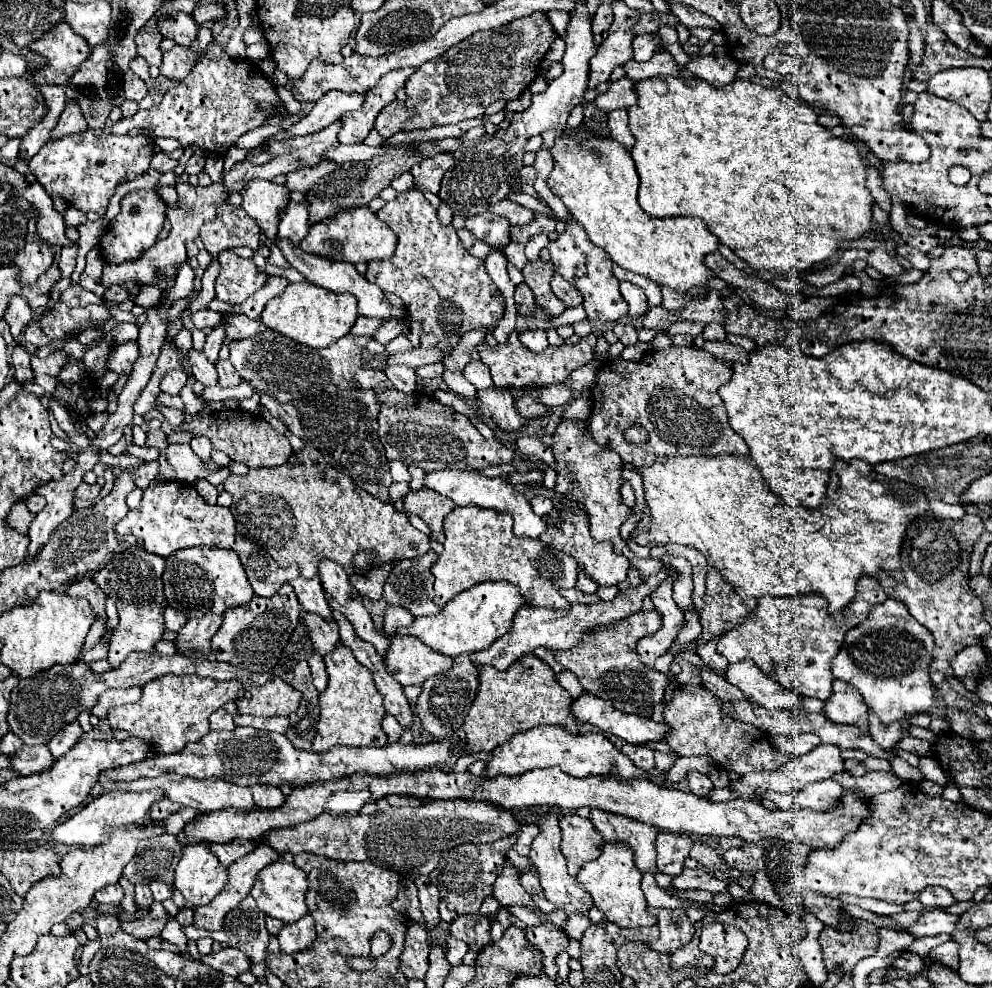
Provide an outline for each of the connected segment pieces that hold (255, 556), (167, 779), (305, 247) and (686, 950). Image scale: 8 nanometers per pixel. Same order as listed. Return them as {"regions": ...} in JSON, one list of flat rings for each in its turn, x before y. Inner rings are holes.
{"regions":[[[236,539,232,551,238,553,248,581,260,597,272,597,284,583,300,575,298,567,280,567,264,549,248,539]],[[158,775,154,779,136,779,132,783,108,783,102,779,96,787,92,787,90,795,92,797,98,797,100,793,104,791,114,791,114,789,122,789,122,791,138,791,138,789,150,789,150,787,162,787,164,789,164,795,166,799,170,801,176,801,176,803,182,803,184,807,192,807,196,811,216,811,216,809,244,809,244,811,254,811,258,807,254,807,254,799,248,791,248,787,238,787,230,781,222,781,222,779,206,779,206,781,200,781,200,779,190,779,190,777,180,777,180,775]],[[358,207,354,211,342,211,332,219,324,219,318,225,310,227,310,233,300,243,302,251,320,255,332,261,346,261,346,263,368,263,374,259,390,259,396,249,396,235,394,231,380,221,368,207]],[[694,935,694,939,686,947,680,947,678,951,672,953,670,965,674,969,678,969,680,965,706,965,708,967,708,957,710,955,706,955,698,949,698,937]]]}

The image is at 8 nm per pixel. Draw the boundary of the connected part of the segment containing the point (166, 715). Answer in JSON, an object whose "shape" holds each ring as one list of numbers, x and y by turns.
{"shape":[[166,675,144,685,140,701,132,705,112,707,108,711,108,723,114,739,124,741,138,737,152,745,152,755,166,755,182,751,186,743,198,741,210,733,208,717,230,701,238,701,244,695,240,681,216,681,198,675]]}

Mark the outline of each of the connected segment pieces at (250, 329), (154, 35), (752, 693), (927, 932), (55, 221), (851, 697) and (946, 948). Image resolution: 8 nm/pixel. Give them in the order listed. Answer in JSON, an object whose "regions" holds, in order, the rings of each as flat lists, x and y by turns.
{"regions":[[[232,313,226,317,226,337,232,341,248,339,262,333,266,327,260,319,248,319,242,313]],[[158,13,152,17,150,23,146,23,146,27,142,27,142,31,138,31,136,35,136,45,138,45,138,55,144,57,150,65,160,65,162,63,162,53,160,53,160,41,162,35,158,31,158,19,164,17,168,13]],[[750,659,732,663,726,671,726,679,736,685,750,701,766,709,792,709,800,701,796,693,786,691,786,687,762,675,762,671,758,671]],[[928,909,906,931,912,933,914,937,932,937,932,935,940,935,940,933,950,935,954,931,954,927,958,925,958,919,960,919,960,915,952,915,944,909]],[[32,183,28,189,20,189,18,195,26,201,32,201,34,207,38,209,38,221,36,221,36,227,38,227,38,237,48,243,50,247,78,247,76,241,68,239,66,233,64,233,64,227,62,227,62,215,58,211,54,211,54,205,52,205,52,199,46,195,44,187,40,183]],[[834,681,832,695,826,701,824,715,830,721,842,725,856,725,862,733,868,733,868,707,854,687,846,687,844,681]],[[950,940,933,948,930,951,930,955,928,955,928,959,938,961,938,963,942,963,942,965,946,965,946,967,950,967,950,969,956,971,959,967,958,950,959,944]]]}

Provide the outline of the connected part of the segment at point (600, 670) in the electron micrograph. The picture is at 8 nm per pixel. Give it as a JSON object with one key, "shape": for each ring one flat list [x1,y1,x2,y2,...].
{"shape":[[638,611,618,625,602,627,584,637,584,641,568,651,554,651,556,661,570,669,582,687,606,701,610,701,616,709,624,713,632,713,638,717,652,717,654,705,658,705,664,697,664,689,670,681,668,675,648,669,640,663,636,653,636,643,642,637,654,635,660,629,660,615,658,611]]}

